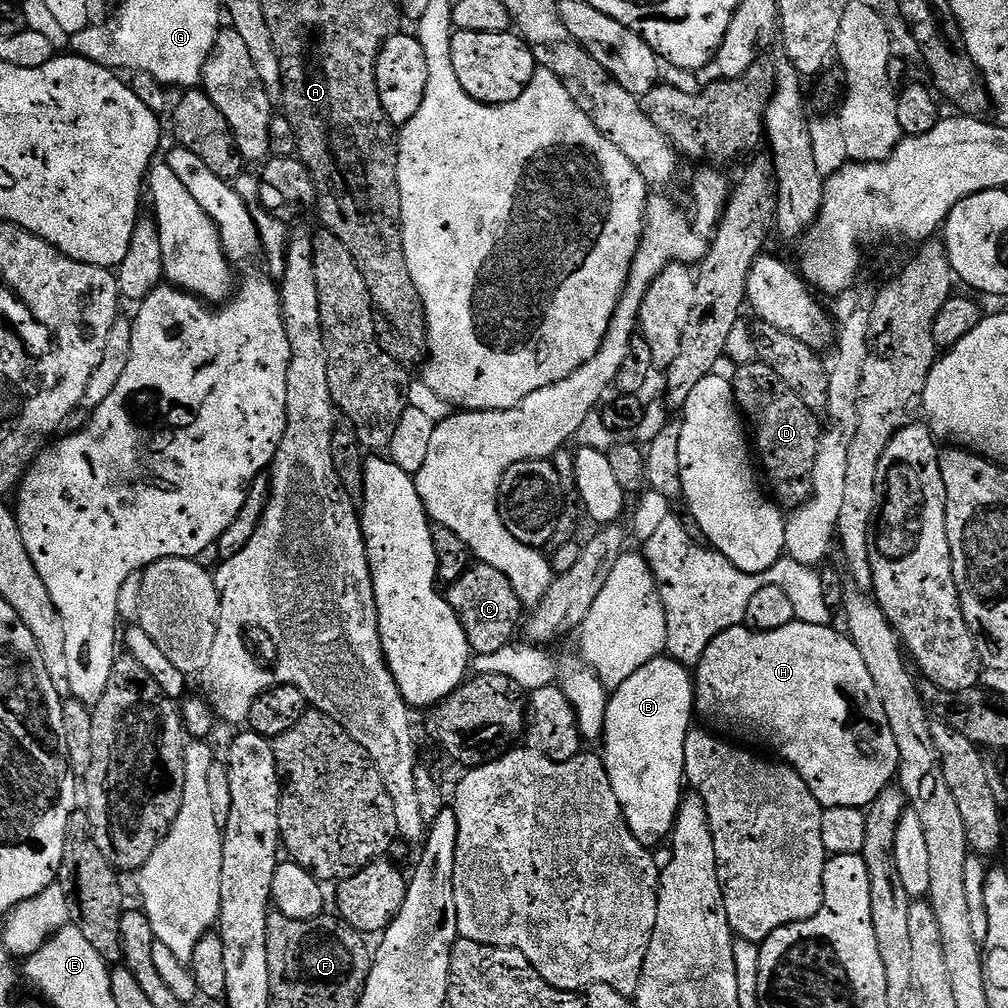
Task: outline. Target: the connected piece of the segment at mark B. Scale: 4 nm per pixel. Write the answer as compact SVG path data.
M667 655L646 662L642 670L630 674L630 678L626 678L626 682L622 682L622 686L618 686L609 695L602 737L602 759L610 778L610 786L614 786L614 794L618 794L618 806L622 806L622 814L634 838L646 846L653 846L659 840L667 841L676 824L676 811L686 792L684 751L686 738L694 724L692 716L694 717L693 673Z

